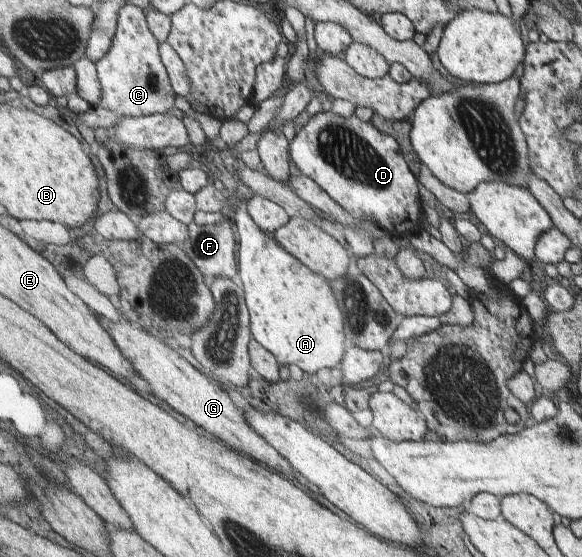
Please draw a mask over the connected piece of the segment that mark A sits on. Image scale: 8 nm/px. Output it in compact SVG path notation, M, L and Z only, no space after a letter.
M236 200L239 202L237 206L234 205L233 221L240 236L236 265L239 267L238 280L243 284L245 301L251 314L251 335L278 359L280 365L296 365L305 375L318 373L324 368L340 367L351 345L344 335L342 311L339 310L340 305L330 281L313 273L303 262L288 253L276 241L275 235L260 229L247 209L248 201Z

